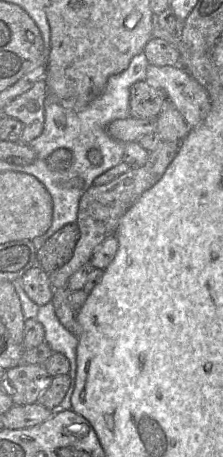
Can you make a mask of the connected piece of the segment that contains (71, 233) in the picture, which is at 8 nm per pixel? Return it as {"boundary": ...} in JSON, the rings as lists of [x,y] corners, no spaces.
{"boundary":[[[77,223],[63,226],[38,250],[38,266],[47,274],[63,267],[72,258],[79,238],[80,230]]]}

